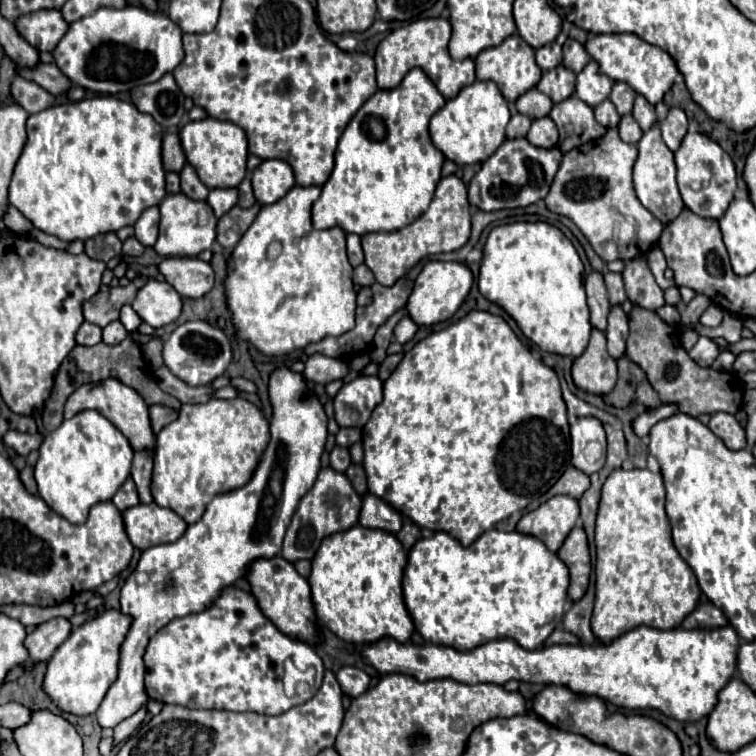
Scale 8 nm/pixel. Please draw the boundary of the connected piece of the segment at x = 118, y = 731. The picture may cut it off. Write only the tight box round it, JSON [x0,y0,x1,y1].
[113,709,147,747]

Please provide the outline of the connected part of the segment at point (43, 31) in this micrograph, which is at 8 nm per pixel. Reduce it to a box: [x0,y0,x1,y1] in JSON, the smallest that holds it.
[15,9,69,51]

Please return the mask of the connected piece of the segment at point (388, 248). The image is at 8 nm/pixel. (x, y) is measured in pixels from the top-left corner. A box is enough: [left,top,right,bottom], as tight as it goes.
[361,175,471,287]

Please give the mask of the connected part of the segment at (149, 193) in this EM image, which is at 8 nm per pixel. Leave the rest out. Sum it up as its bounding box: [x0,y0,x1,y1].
[9,97,167,241]

